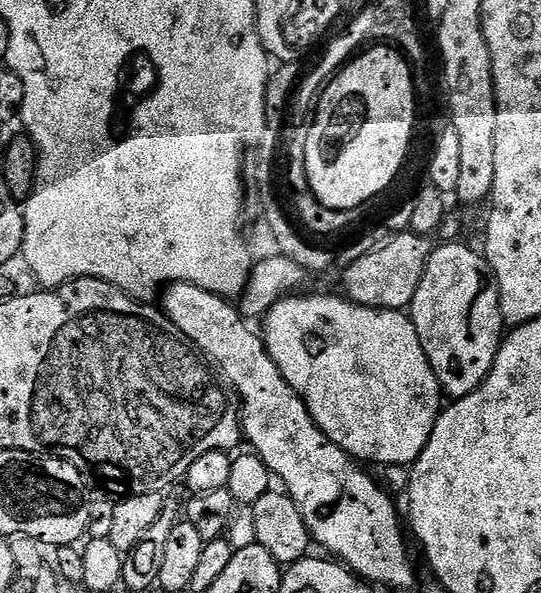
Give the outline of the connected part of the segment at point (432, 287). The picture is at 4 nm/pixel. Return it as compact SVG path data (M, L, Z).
M449 240L432 251L425 265L423 280L415 288L413 302L407 307L407 313L413 319L415 332L423 344L423 352L439 380L442 391L450 399L456 400L475 392L489 377L495 364L497 349L503 341L503 323L501 321L501 293L495 272L489 267L484 253L472 250L469 246L460 246L460 241Z

